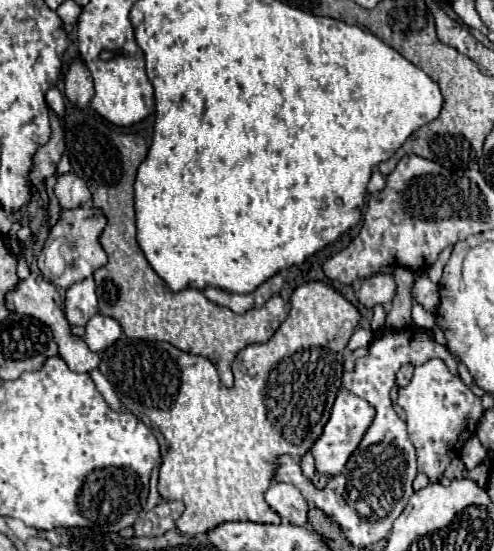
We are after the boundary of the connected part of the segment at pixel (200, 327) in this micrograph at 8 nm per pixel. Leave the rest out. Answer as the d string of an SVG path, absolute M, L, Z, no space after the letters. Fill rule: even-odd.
M72 106L64 114L64 138L72 164L72 172L82 178L90 192L94 208L98 208L108 224L100 234L100 244L108 254L106 266L94 272L100 314L120 322L128 338L170 342L188 354L198 354L214 362L224 386L232 386L232 360L248 344L266 342L286 318L286 304L280 296L272 296L262 308L236 314L224 306L210 302L202 290L172 292L166 282L152 270L136 242L134 222L134 178L136 168L146 158L148 146L138 134L108 132L114 130L104 118L94 118L92 108Z

